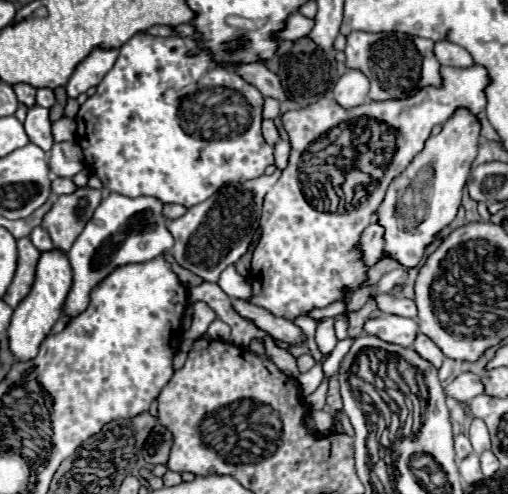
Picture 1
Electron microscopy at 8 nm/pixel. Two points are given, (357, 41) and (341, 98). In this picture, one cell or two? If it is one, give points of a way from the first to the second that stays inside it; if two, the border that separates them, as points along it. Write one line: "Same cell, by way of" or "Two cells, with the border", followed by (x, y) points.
Two cells, with the border (344, 68), (353, 68), (362, 71), (367, 76), (367, 79), (370, 81), (371, 86), (368, 94), (368, 100)

